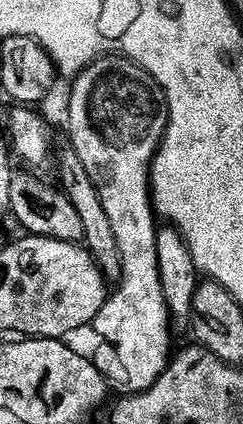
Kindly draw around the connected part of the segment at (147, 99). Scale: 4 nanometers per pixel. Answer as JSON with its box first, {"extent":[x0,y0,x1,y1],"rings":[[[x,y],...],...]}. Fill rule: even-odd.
{"extent":[69,55,169,395],"rings":[[[122,55],[97,57],[72,78],[69,89],[69,141],[71,152],[84,167],[92,185],[97,189],[103,211],[111,223],[116,248],[120,255],[121,277],[114,292],[106,296],[103,307],[91,322],[98,341],[91,360],[106,379],[106,384],[119,395],[141,393],[157,381],[168,365],[169,324],[168,309],[163,299],[158,275],[157,231],[155,210],[149,188],[149,167],[157,156],[157,146],[165,129],[165,102],[157,80],[146,69]]]}

